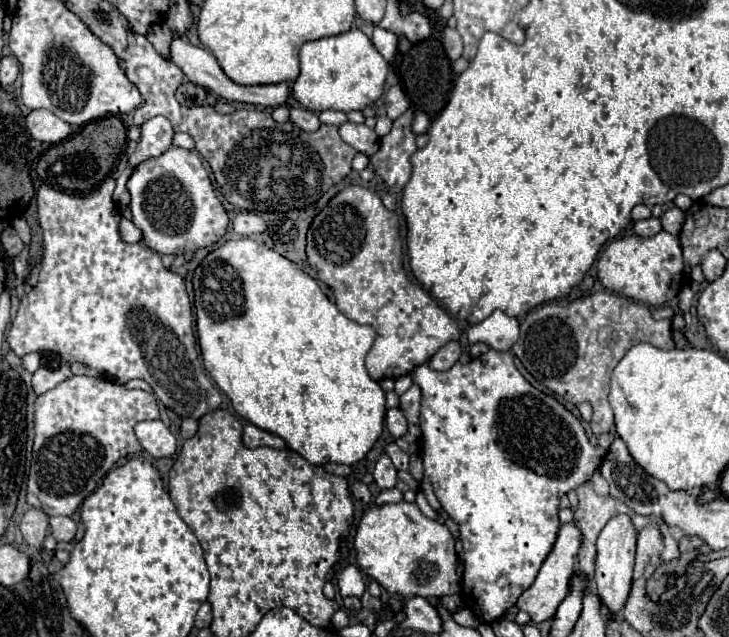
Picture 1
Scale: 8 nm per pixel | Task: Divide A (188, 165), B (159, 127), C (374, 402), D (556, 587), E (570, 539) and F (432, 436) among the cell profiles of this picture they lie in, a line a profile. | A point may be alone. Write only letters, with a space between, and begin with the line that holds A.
A
B
C
D E
F

